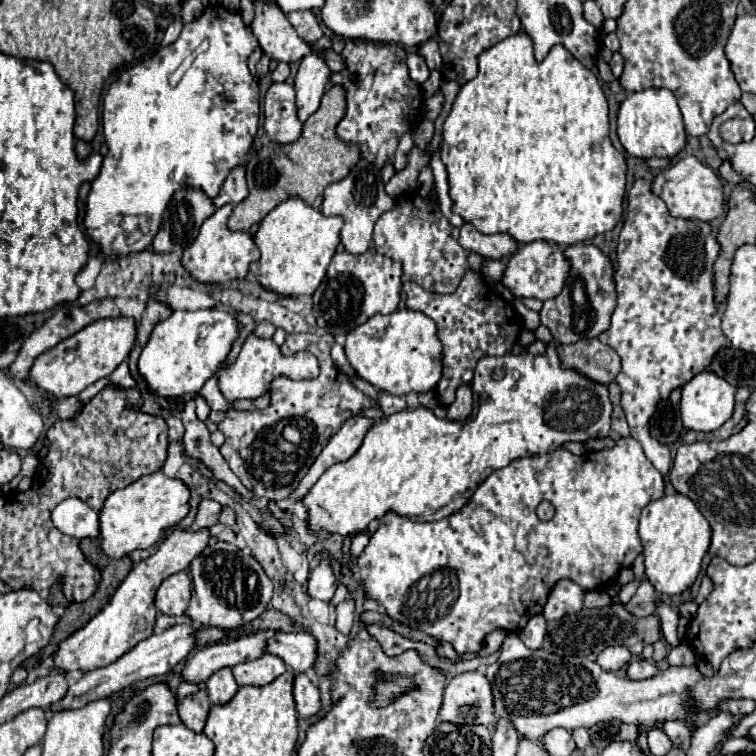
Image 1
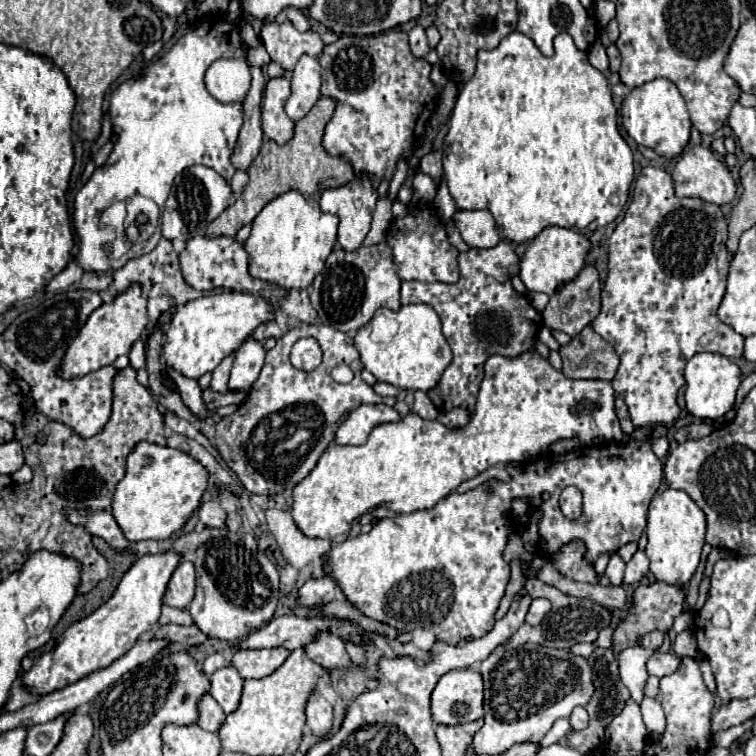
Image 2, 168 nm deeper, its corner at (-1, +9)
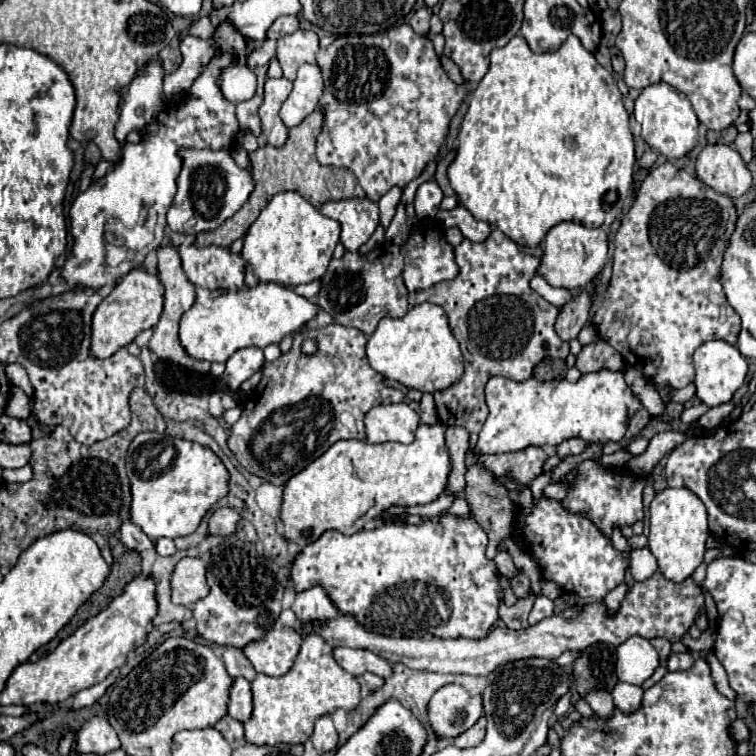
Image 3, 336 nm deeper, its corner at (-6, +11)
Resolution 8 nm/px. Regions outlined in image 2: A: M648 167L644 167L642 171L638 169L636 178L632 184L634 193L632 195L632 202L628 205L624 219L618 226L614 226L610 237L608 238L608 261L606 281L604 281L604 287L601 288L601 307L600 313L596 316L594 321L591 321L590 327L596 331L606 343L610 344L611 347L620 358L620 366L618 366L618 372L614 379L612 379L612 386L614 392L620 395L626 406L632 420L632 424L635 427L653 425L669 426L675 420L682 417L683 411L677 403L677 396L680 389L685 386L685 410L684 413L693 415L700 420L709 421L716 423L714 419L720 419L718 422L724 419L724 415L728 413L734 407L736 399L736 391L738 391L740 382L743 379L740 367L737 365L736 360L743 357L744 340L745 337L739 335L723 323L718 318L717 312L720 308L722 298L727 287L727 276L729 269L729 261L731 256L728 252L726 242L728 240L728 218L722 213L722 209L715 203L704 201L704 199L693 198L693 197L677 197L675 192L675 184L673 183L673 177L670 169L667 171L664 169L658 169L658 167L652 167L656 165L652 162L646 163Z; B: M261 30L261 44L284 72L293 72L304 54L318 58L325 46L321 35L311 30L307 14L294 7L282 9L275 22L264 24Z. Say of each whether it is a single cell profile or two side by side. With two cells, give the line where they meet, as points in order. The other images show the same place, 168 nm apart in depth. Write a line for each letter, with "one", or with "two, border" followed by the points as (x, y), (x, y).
A: two, border (735, 361), (715, 352), (696, 352), (685, 364), (683, 372), (685, 385)
B: two, border (275, 22), (281, 23), (288, 20), (300, 31), (310, 30)

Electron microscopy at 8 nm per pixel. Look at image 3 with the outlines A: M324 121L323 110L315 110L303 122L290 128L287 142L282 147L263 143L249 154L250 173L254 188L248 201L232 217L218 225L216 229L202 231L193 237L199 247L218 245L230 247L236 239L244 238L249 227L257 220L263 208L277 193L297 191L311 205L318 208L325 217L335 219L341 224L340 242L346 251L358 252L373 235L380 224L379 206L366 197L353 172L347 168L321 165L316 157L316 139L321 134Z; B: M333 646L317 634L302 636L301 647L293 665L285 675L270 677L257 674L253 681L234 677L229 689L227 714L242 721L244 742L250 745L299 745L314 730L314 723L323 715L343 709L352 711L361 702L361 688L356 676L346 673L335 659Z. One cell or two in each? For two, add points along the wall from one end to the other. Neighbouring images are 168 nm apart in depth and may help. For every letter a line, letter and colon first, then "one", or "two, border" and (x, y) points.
A: two, border (365, 197), (327, 200), (318, 208)
B: two, border (250, 682), (252, 708), (250, 716), (242, 722)

